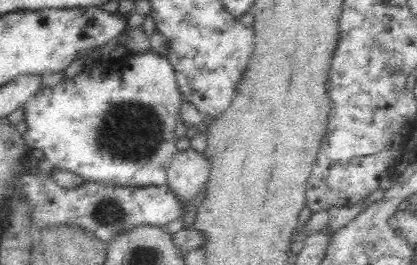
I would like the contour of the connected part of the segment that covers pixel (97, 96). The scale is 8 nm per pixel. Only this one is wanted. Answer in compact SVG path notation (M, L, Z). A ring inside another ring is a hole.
M141 52L137 54L127 53L123 57L111 62L111 60L99 60L99 62L91 62L83 67L79 74L73 76L64 76L61 82L49 86L43 86L33 95L25 106L25 119L27 122L27 130L24 133L25 142L31 149L41 148L45 156L55 169L63 171L71 171L75 174L84 176L86 180L95 183L103 183L111 185L111 187L157 187L168 183L168 164L172 159L173 153L177 152L177 135L175 135L175 126L180 118L180 96L181 90L177 81L176 68L173 67L172 61L168 56L161 56L155 52Z

